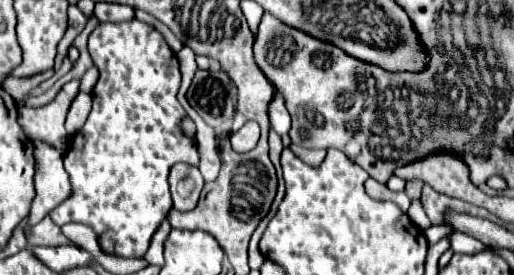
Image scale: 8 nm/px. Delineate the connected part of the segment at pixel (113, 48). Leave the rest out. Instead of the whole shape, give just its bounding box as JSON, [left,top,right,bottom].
[49,19,199,259]

